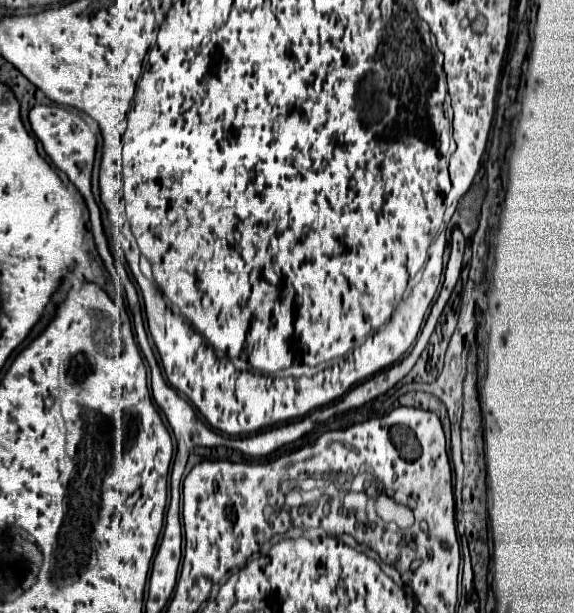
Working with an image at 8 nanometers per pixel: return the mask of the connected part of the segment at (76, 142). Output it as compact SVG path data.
M36 105L30 111L30 125L34 135L42 141L44 151L48 153L48 157L52 159L52 163L64 171L68 175L68 179L78 187L78 191L82 193L88 211L90 211L90 225L94 233L104 233L102 229L102 221L100 221L100 209L94 201L92 195L92 185L90 185L90 177L92 177L92 163L94 163L94 151L96 151L96 139L98 137L92 135L90 127L84 117L75 109L64 108L59 105Z

